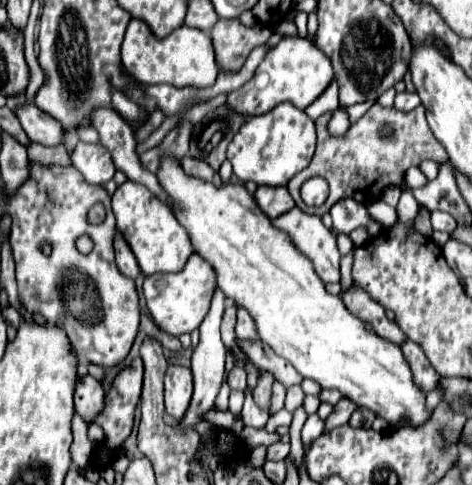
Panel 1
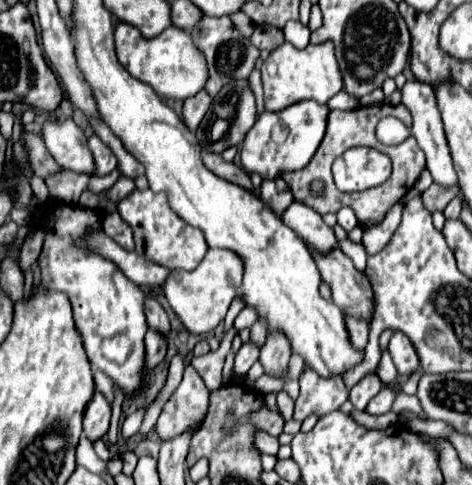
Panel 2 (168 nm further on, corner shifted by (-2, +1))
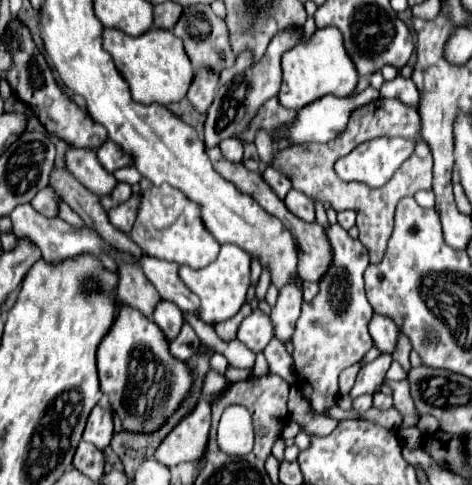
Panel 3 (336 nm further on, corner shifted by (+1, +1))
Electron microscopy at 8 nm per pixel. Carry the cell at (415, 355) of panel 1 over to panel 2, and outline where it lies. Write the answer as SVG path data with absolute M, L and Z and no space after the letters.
M395 332L389 340L389 352L391 352L391 358L397 366L397 372L399 376L405 380L409 378L413 372L419 370L419 358L417 358L417 352L411 344L411 340L403 334L403 332Z

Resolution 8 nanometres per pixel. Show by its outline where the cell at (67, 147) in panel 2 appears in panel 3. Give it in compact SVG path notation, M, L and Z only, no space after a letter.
M70 148L66 152L66 168L72 172L72 176L82 182L90 192L96 196L108 196L116 188L118 180L102 168L96 154L92 150L82 148Z

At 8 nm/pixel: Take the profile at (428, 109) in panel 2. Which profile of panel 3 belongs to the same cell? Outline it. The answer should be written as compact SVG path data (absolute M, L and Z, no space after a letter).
M400 74L394 80L388 80L388 82L382 84L380 96L384 96L384 98L398 98L404 104L418 106L418 88L416 88L416 84L410 78L404 78Z

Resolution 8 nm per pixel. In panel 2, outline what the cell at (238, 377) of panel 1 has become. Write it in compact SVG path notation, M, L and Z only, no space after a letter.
M245 342L235 356L235 366L233 366L235 376L245 376L253 366L253 362L257 362L257 358L259 358L259 348L251 342Z

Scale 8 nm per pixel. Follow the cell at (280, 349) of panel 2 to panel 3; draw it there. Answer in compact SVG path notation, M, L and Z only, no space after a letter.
M286 284L280 290L278 302L270 314L270 318L274 322L274 336L280 342L286 342L292 338L296 320L300 316L300 306L302 306L302 286Z

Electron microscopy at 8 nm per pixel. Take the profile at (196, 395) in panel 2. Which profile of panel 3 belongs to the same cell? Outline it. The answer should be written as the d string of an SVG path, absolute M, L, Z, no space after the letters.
M200 400L190 416L186 416L158 446L154 458L172 468L182 462L200 462L208 448L210 434L210 402Z

